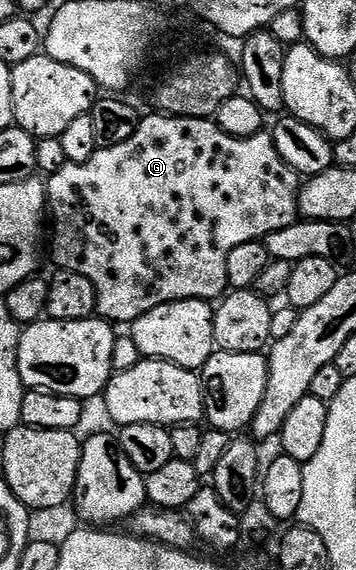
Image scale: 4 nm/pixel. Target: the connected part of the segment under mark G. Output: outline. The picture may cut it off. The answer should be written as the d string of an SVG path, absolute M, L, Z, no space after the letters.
M156 114L138 119L135 134L127 138L127 142L119 142L119 146L98 148L96 154L82 164L70 164L52 173L45 184L47 197L47 216L53 219L53 260L56 267L63 272L83 274L93 288L97 299L96 315L114 325L132 325L147 310L155 310L155 306L170 304L176 300L207 300L217 302L226 295L229 288L227 278L227 254L235 250L235 246L243 246L243 242L252 240L264 241L275 230L283 230L296 224L299 219L297 211L297 194L299 191L299 174L283 158L279 158L279 150L275 150L275 142L268 131L262 130L251 138L235 138L227 134L212 119L200 120L194 116L171 116Z

